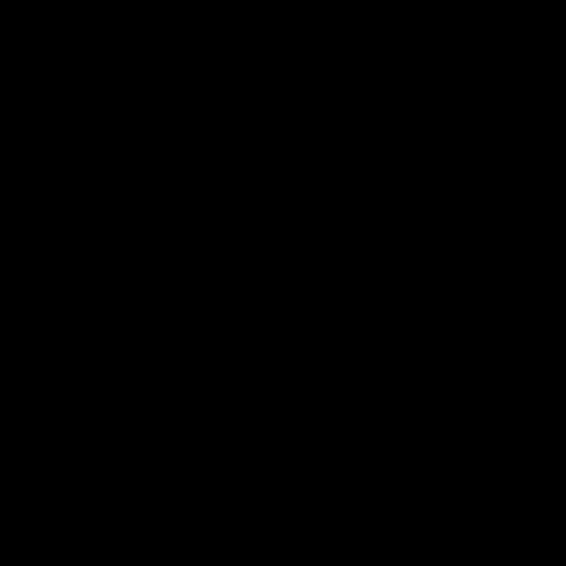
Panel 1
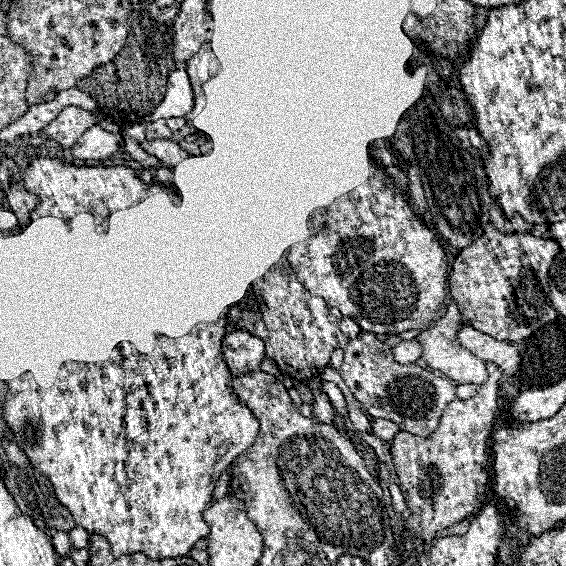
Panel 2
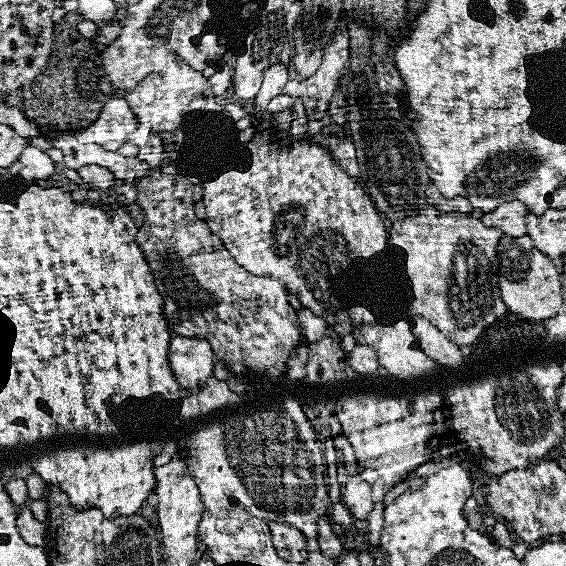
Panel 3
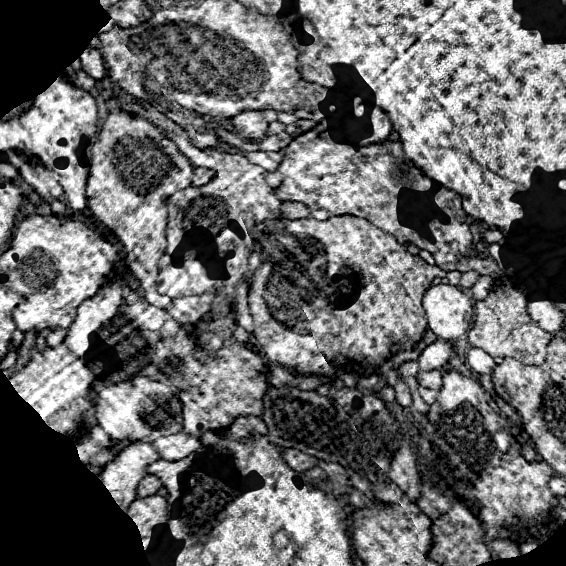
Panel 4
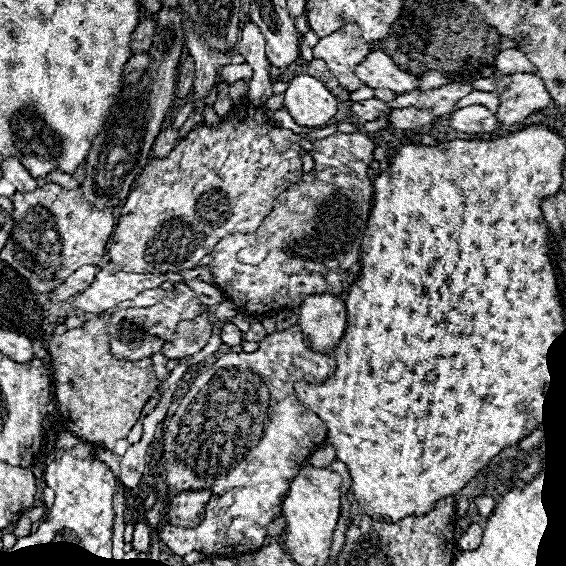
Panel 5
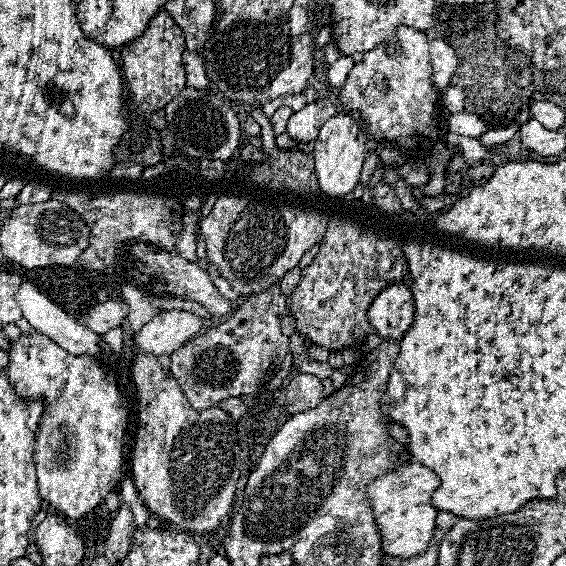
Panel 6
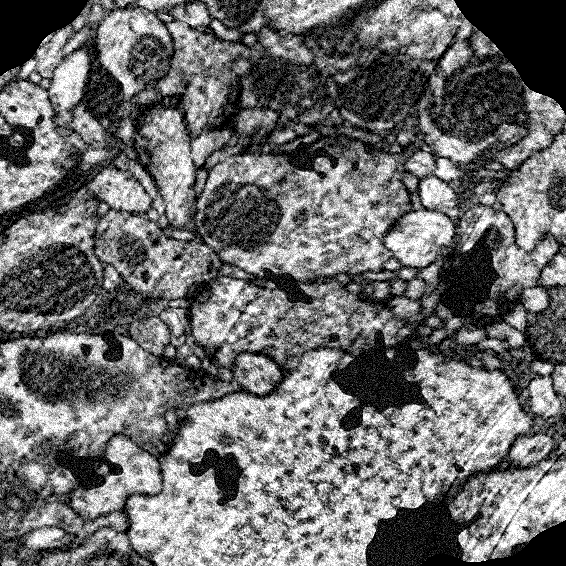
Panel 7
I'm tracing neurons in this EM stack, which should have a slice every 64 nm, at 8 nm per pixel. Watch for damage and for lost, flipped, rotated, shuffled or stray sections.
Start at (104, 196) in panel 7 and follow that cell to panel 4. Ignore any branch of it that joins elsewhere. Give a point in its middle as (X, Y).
(178, 279)

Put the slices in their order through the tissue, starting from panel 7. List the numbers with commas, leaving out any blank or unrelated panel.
7, 6, 4, 2, 3, 5

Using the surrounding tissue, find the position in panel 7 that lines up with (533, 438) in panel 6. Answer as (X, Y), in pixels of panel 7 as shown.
(246, 554)

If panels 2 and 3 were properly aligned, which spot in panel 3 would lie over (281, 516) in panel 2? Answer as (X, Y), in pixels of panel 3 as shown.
(221, 477)

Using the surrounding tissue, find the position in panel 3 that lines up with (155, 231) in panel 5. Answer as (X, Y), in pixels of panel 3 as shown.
(344, 254)

